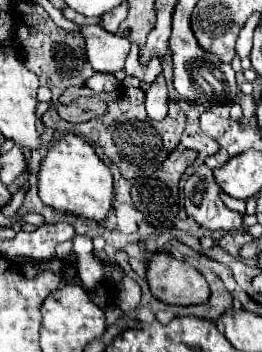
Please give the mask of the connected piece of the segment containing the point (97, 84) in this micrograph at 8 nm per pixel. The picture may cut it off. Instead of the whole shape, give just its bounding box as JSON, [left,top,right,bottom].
[87,74,119,94]

